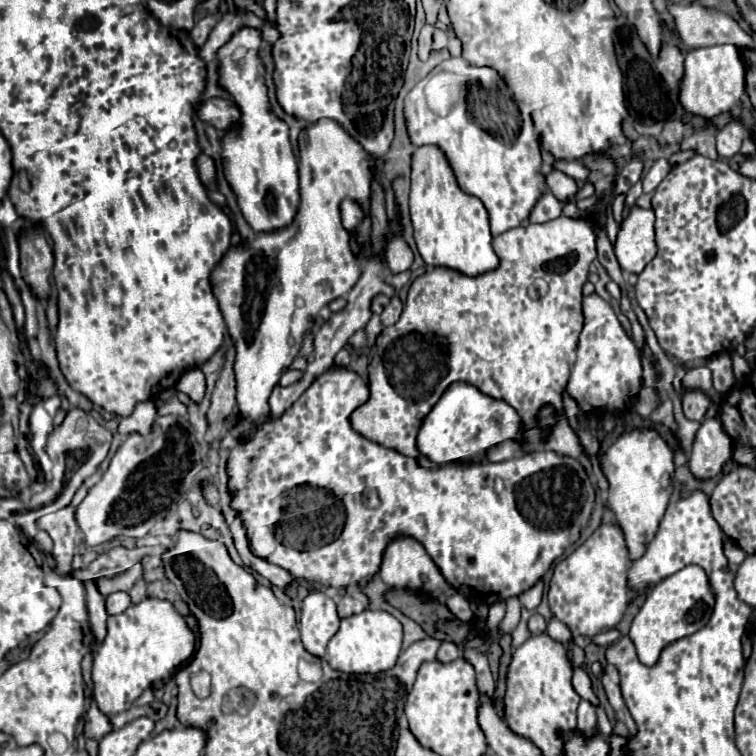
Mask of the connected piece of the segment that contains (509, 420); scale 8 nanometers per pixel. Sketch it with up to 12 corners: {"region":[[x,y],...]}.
{"region":[[452,383],[418,433],[434,463],[482,455],[520,431],[520,415]]}

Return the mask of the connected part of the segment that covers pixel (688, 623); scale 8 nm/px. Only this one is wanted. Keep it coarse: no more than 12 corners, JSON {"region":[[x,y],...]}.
{"region":[[688,565],[648,593],[630,627],[640,663],[708,623],[714,595]]}

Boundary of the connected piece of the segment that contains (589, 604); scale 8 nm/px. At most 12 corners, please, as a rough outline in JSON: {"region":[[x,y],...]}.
{"region":[[600,525],[554,567],[548,605],[576,635],[618,625],[628,549]]}

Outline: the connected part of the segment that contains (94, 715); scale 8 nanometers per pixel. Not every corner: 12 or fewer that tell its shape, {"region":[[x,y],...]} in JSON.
{"region":[[90,705],[86,737],[100,741],[112,731],[110,719]]}

